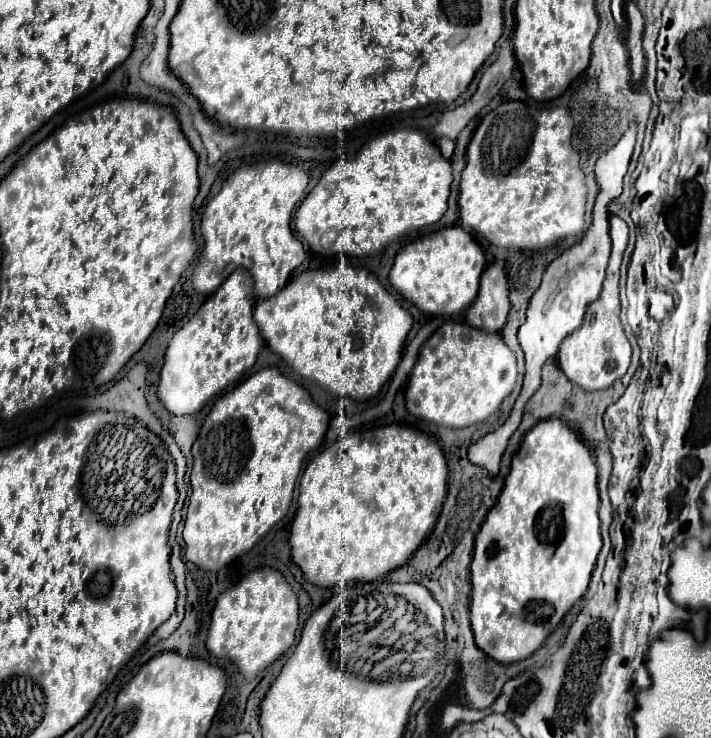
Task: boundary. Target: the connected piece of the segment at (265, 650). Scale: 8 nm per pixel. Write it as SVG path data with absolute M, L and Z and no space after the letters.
M262 567L248 573L240 583L218 595L206 647L214 657L232 661L246 679L256 677L270 663L274 663L294 643L298 627L298 601L292 587L280 571Z

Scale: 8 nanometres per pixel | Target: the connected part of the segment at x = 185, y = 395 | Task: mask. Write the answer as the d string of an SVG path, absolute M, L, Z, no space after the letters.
M242 269L234 271L216 293L206 299L198 313L170 339L160 371L158 399L172 415L198 413L210 399L236 385L256 363L262 337L252 319L254 301L250 297L250 277Z

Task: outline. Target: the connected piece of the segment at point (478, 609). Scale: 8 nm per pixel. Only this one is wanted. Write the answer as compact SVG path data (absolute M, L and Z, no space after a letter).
M550 417L540 421L536 427L532 427L526 437L522 439L518 451L512 457L512 465L510 465L510 473L504 481L504 489L494 505L494 509L490 509L486 521L482 523L478 535L476 535L476 545L474 545L474 559L470 565L470 585L472 585L472 593L470 593L470 621L472 621L472 631L476 637L476 645L488 653L494 661L500 663L516 663L522 661L526 657L530 657L544 641L546 637L556 629L556 625L562 621L562 617L568 613L568 609L582 599L582 595L588 589L590 577L592 577L592 569L596 565L596 557L598 551L602 547L602 537L600 537L600 519L598 519L598 507L600 507L600 497L598 497L598 469L594 465L594 459L588 451L588 447L584 445L584 441L578 439L578 435L558 417Z

